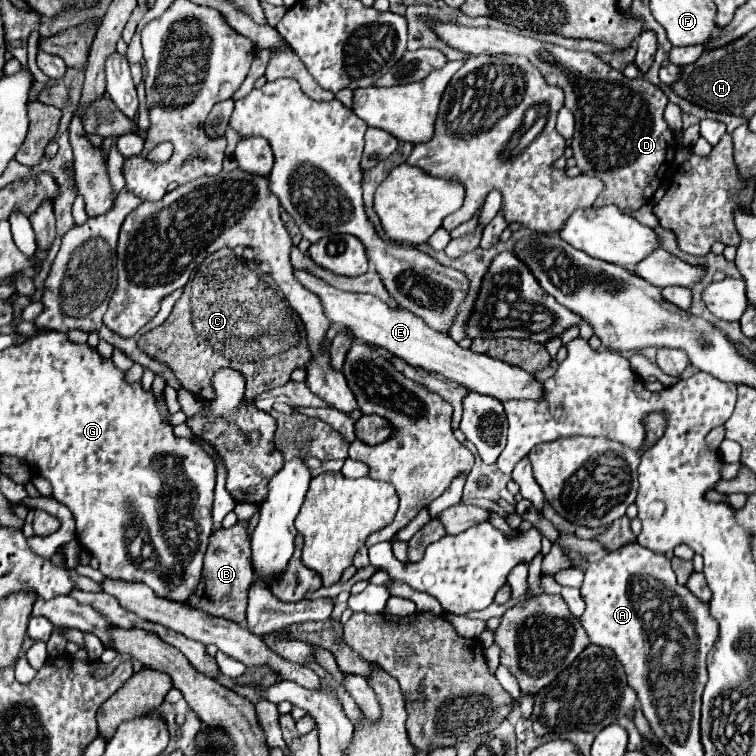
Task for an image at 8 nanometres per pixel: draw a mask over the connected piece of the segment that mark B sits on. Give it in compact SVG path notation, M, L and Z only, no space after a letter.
M236 522L232 528L214 530L204 558L204 574L196 592L184 602L210 616L226 618L236 624L246 622L248 590L252 586L252 562L248 562L248 522Z

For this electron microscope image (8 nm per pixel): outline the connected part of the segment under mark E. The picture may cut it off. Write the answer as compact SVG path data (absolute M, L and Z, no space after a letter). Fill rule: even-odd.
M294 270L294 276L298 278L298 282L304 288L314 292L322 300L324 314L330 322L350 328L352 334L358 340L362 340L364 344L384 348L386 352L390 352L396 358L402 358L410 366L444 374L446 378L452 378L454 382L460 382L460 384L468 386L470 390L476 390L486 396L494 396L502 402L510 400L510 398L536 400L542 396L542 382L538 382L534 376L530 376L522 368L488 358L486 354L474 354L470 350L460 348L452 338L448 338L446 334L442 334L438 330L432 330L430 326L424 324L422 318L416 318L416 314L412 314L408 310L402 310L402 308L392 310L390 306L386 306L380 298L376 298L372 294L342 292L304 270L302 272Z

